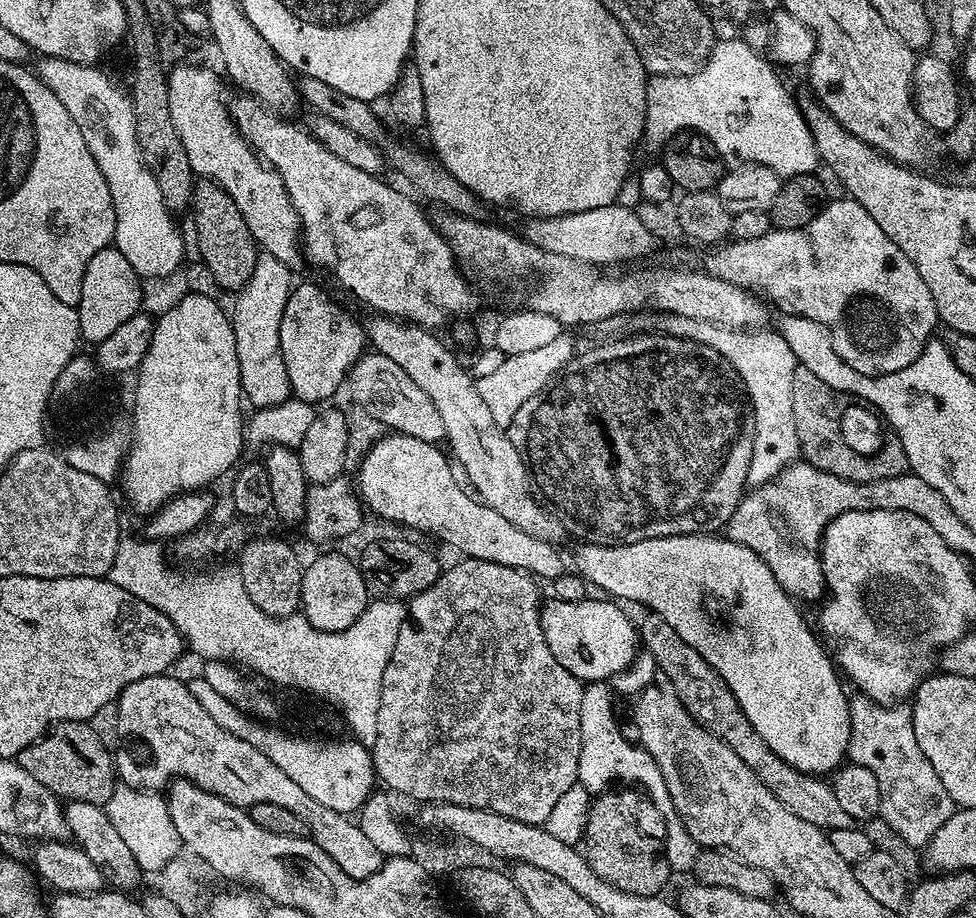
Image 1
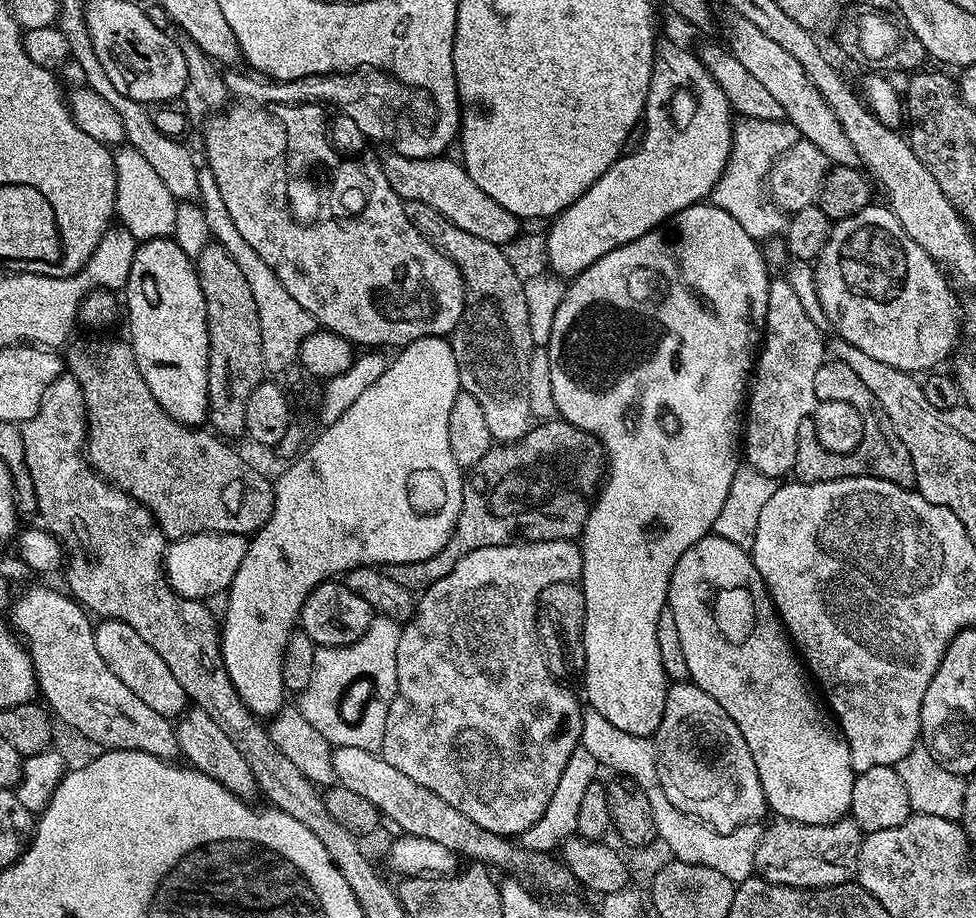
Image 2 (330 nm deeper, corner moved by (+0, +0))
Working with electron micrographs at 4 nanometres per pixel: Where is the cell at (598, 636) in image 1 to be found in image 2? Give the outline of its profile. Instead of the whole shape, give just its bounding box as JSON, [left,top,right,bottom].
[546,202,770,738]

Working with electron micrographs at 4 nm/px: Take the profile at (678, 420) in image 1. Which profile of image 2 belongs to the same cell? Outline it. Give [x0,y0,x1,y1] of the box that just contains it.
[382,418,602,594]

